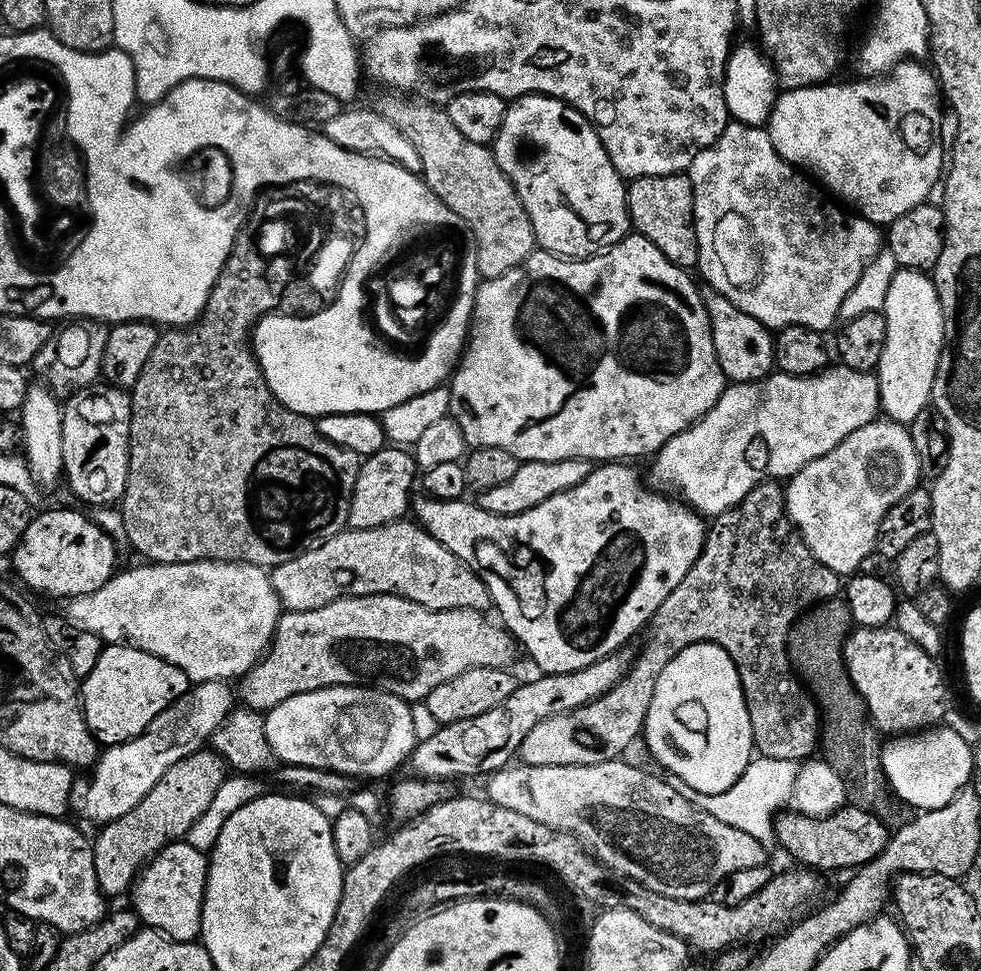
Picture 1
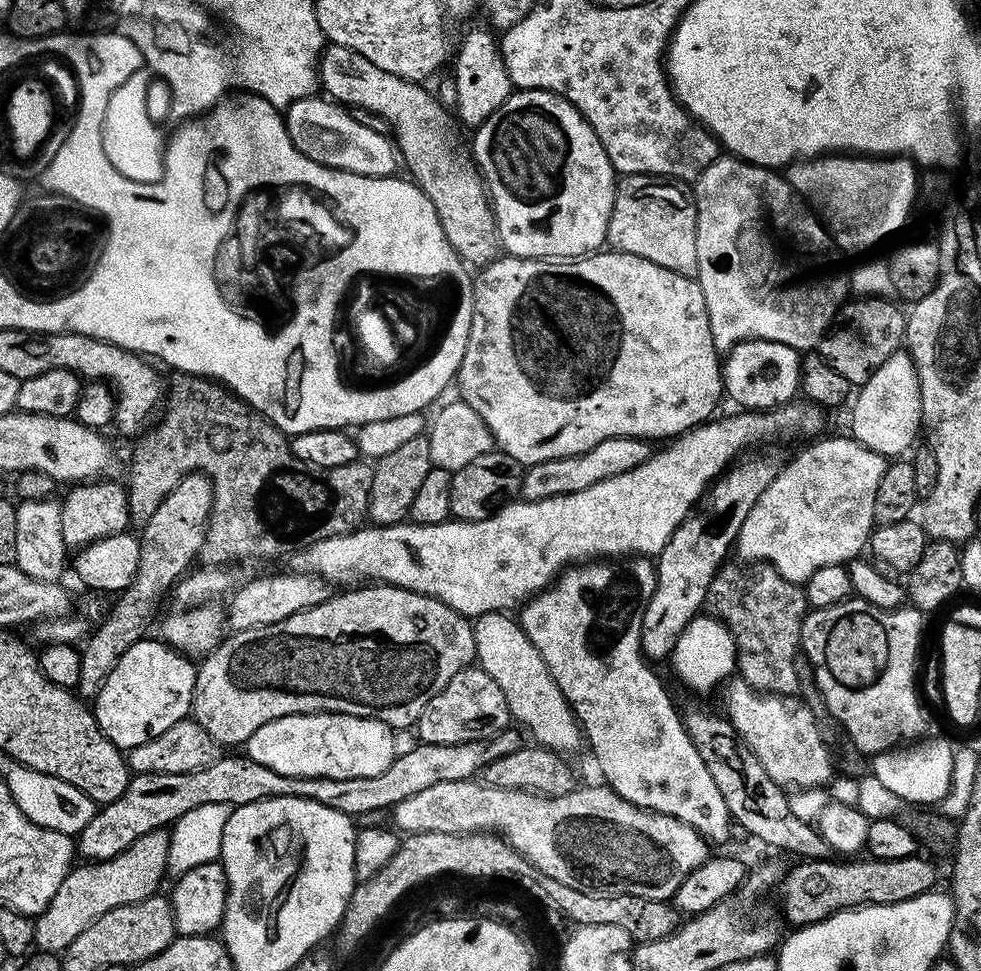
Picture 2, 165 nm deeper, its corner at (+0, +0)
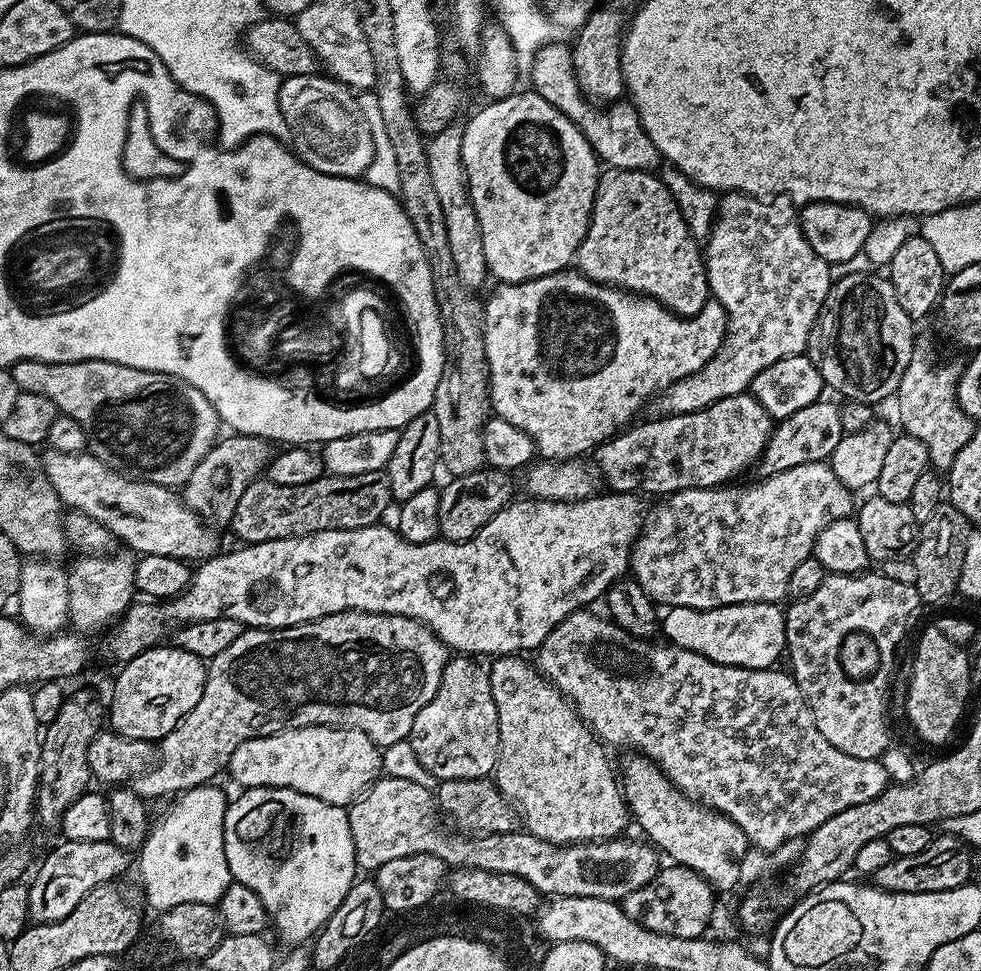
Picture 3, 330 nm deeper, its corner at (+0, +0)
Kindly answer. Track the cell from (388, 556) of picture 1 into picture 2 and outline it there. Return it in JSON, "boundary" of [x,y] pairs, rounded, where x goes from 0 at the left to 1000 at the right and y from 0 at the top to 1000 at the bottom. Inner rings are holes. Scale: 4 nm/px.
{"boundary":[[[281,589],[278,593],[261,593],[253,597],[241,611],[231,615],[230,643],[236,651],[255,649],[263,645],[275,645],[279,641],[287,641],[287,636],[296,636],[296,632],[304,632],[313,626],[319,626],[334,617],[336,610],[328,604],[326,594],[317,589]]]}

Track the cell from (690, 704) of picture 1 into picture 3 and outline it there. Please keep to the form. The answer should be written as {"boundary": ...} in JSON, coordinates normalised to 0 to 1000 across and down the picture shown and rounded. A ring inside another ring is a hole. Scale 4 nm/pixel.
{"boundary":[[[794,621],[790,622],[741,622],[735,626],[681,626],[678,634],[675,634],[675,651],[680,658],[688,663],[690,667],[698,667],[704,671],[716,674],[733,684],[753,684],[755,688],[787,688],[790,680],[800,675],[801,664],[799,662],[799,630]]]}

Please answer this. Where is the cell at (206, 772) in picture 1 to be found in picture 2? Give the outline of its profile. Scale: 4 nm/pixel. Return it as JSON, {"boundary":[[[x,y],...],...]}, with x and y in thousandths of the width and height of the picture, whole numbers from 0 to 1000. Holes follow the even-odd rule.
{"boundary":[[[162,853],[156,857],[145,859],[145,863],[141,863],[141,867],[128,871],[128,875],[124,875],[124,880],[116,880],[116,884],[86,888],[81,891],[83,894],[81,892],[74,893],[67,900],[63,912],[59,912],[55,925],[51,925],[47,937],[36,944],[36,975],[42,980],[60,982],[64,980],[67,974],[71,974],[71,970],[75,970],[75,966],[80,966],[80,962],[84,962],[84,958],[88,958],[88,954],[92,954],[92,950],[100,950],[100,945],[104,945],[104,941],[108,941],[111,937],[116,937],[116,933],[128,933],[133,929],[145,929],[145,925],[160,922],[164,918],[163,909],[166,908],[167,902],[169,903],[171,898],[172,880],[173,860],[168,854]]]}

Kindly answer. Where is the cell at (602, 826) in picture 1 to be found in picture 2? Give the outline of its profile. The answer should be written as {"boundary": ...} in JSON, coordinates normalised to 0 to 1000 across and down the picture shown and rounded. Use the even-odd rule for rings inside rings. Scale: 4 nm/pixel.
{"boundary":[[[488,802],[467,805],[446,805],[427,818],[418,818],[399,833],[399,848],[409,858],[422,857],[496,857],[513,861],[528,880],[537,882],[547,894],[573,912],[585,912],[585,917],[610,919],[618,923],[649,923],[684,928],[691,912],[699,908],[703,896],[712,896],[724,881],[723,866],[707,851],[691,847],[679,838],[660,836],[657,832],[638,826],[626,813],[609,805],[604,812],[588,809],[581,818],[552,820],[535,816],[533,812],[509,812]]]}

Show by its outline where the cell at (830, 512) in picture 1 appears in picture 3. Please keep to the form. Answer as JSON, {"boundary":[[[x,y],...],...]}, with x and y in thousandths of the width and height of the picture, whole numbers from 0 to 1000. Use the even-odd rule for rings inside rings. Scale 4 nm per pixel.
{"boundary":[[[835,474],[834,476],[826,476],[825,478],[819,478],[818,480],[809,480],[805,484],[801,484],[800,486],[791,486],[788,490],[776,493],[774,495],[776,498],[771,498],[768,503],[746,503],[747,501],[735,501],[733,503],[700,503],[699,505],[695,505],[694,507],[684,508],[676,514],[672,516],[673,519],[669,524],[662,526],[660,528],[656,543],[652,545],[652,552],[648,556],[648,559],[644,561],[644,575],[642,578],[642,589],[649,599],[654,604],[654,608],[662,614],[663,617],[666,618],[670,623],[680,624],[681,626],[735,626],[736,624],[740,624],[741,622],[790,622],[792,620],[798,619],[800,615],[803,613],[803,600],[805,599],[805,591],[809,588],[811,584],[824,573],[828,572],[828,563],[830,562],[830,558],[834,554],[834,550],[839,544],[842,543],[846,538],[850,538],[851,536],[859,536],[861,533],[867,532],[871,527],[871,519],[869,523],[869,511],[870,508],[865,505],[862,499],[858,497],[851,490],[850,484],[844,476],[839,474]]]}

